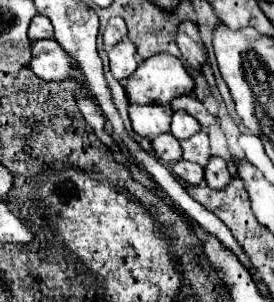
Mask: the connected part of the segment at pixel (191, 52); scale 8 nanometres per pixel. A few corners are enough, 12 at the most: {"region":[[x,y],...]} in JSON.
{"region":[[177,26],[173,38],[183,58],[199,70],[205,58],[197,26]]}

